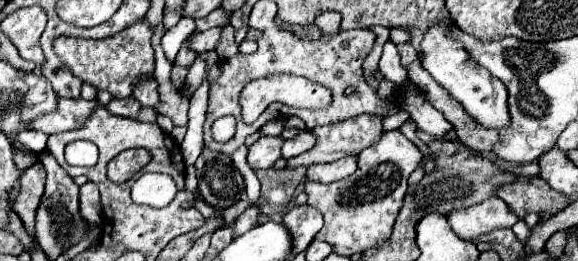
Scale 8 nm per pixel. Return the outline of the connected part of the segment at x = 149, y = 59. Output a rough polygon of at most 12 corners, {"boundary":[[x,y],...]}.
{"boundary":[[143,18],[101,40],[59,36],[75,76],[127,98],[155,70]]}

